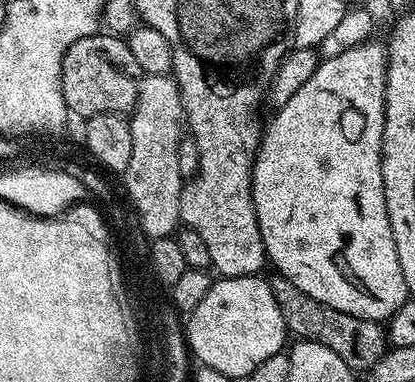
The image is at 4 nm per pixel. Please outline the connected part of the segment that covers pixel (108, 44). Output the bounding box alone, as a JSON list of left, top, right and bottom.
[62,31,142,119]

